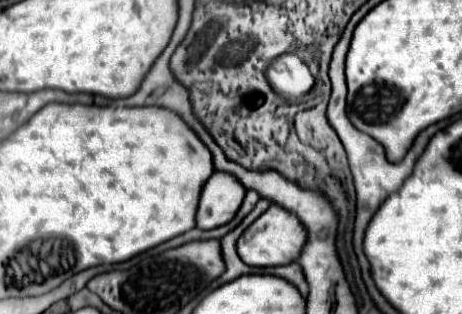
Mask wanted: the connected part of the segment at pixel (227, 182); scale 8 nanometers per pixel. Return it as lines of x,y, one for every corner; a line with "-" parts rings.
213,172
201,192
197,228
209,230
227,224
239,210
247,188
229,172

